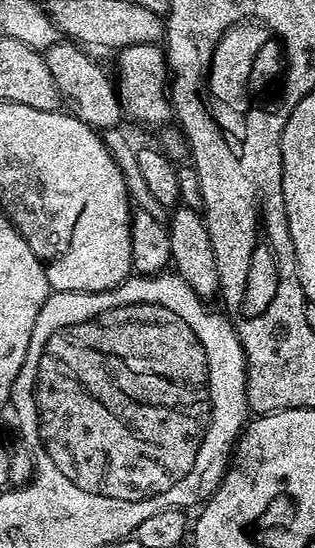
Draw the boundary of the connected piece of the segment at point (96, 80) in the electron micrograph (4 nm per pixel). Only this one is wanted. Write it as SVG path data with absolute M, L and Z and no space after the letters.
M59 40L44 51L48 72L52 72L52 80L56 80L56 88L60 88L60 96L69 113L99 132L121 127L124 115L115 83L111 75L109 78L105 70L88 54L91 53L68 40Z

